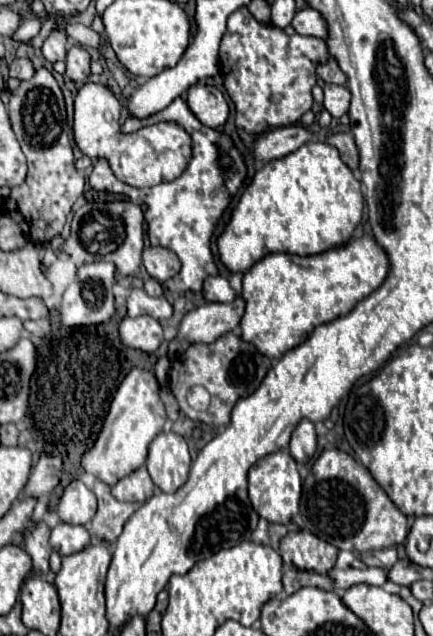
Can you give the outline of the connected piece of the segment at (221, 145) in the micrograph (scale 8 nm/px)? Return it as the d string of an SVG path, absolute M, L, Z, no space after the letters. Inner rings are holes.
M176 98L169 108L165 108L163 112L155 114L155 118L149 118L145 122L137 122L135 126L151 126L151 124L159 124L159 122L175 122L179 126L185 128L185 132L192 139L192 156L185 168L185 172L171 180L171 182L163 182L159 186L153 188L133 188L121 180L117 180L117 176L113 174L109 162L105 158L95 158L93 160L93 172L89 176L89 184L95 190L107 190L107 192L117 192L117 194L125 194L129 196L131 202L139 204L143 208L145 220L147 220L147 236L151 246L163 246L173 250L179 260L181 260L181 272L165 282L165 288L177 294L183 292L197 292L203 288L203 280L207 276L217 274L217 266L213 262L211 256L211 248L209 248L209 240L211 234L215 230L217 220L221 218L223 210L229 204L229 198L239 190L239 156L237 152L233 152L229 140L203 126L193 112L189 110L184 98ZM229 156L231 158L231 166L233 172L225 172L231 166L223 166L221 158Z

